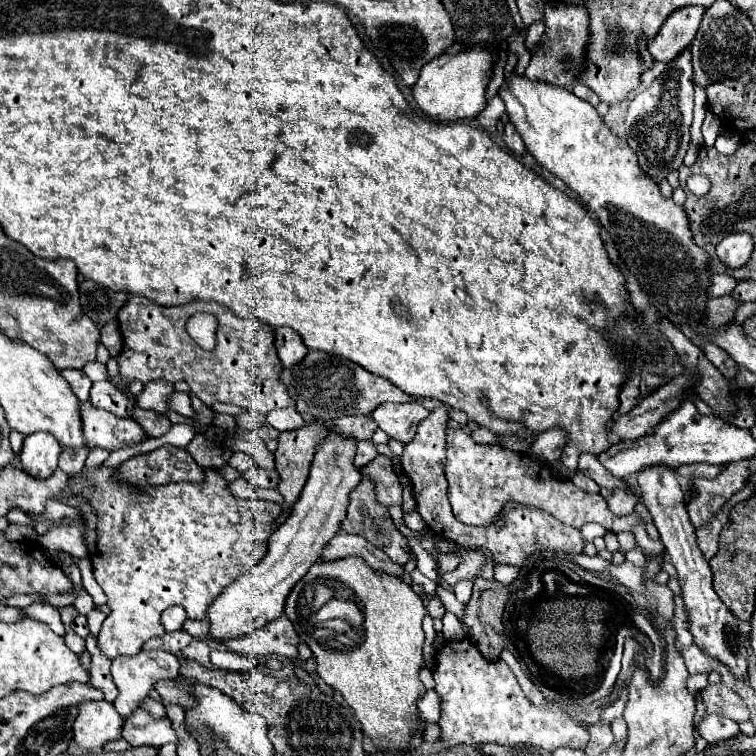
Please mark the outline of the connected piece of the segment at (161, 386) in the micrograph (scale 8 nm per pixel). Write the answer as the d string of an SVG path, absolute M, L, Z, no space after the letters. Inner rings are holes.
M156 379L156 381L150 381L144 385L142 393L138 395L138 407L140 409L152 409L152 411L158 411L158 413L166 413L168 411L168 405L166 405L166 399L172 395L174 391L174 385L164 381L164 379Z

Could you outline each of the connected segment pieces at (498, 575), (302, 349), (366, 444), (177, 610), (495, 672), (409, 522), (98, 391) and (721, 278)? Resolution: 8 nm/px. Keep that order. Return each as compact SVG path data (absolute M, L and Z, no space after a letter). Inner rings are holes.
M496 565L494 569L494 579L500 583L512 583L518 577L520 567L514 565Z
M290 327L274 329L274 345L276 345L278 357L284 367L294 367L294 363L298 363L298 359L306 357L306 353L308 353L300 335Z
M358 441L354 465L360 469L360 467L364 467L366 463L370 463L370 459L374 459L376 455L378 455L378 453L376 453L376 447L372 445L372 441Z
M171 606L163 611L161 623L167 632L182 628L182 623L187 618L186 611L182 606Z
M470 639L448 641L436 655L436 693L442 697L442 715L438 725L442 727L444 747L454 745L482 745L488 741L500 745L538 745L546 751L558 747L584 749L588 743L588 731L580 719L568 715L556 701L534 705L522 693L514 673L500 659L498 663L486 663L482 653L474 649Z
M414 510L404 514L405 525L414 532L421 531L426 527L421 515Z
M110 381L94 383L90 391L90 401L94 403L94 407L106 409L118 417L130 417L134 409L134 403L128 401Z
M716 273L712 275L712 285L710 285L710 297L720 297L728 295L736 287L736 279L728 273Z

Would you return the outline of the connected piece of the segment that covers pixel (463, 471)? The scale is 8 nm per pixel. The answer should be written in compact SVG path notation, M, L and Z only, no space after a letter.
M460 429L446 431L446 445L448 445L446 447L448 499L452 503L454 517L466 525L476 525L476 527L492 525L508 501L526 507L538 507L570 527L582 527L584 523L594 521L604 525L612 533L620 533L620 531L632 531L636 523L642 523L636 513L628 515L626 519L610 515L610 509L606 507L606 501L602 499L600 493L588 493L576 487L572 481L558 479L556 475L552 475L546 463L530 459L530 455L514 453L504 447L478 445L472 441L470 435L466 435Z

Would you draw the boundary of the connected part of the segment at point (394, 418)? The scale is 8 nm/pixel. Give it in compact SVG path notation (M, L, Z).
M418 401L414 403L382 403L374 413L372 419L378 423L382 431L386 431L392 439L400 443L410 443L414 439L418 423L426 419L430 411L422 407Z

